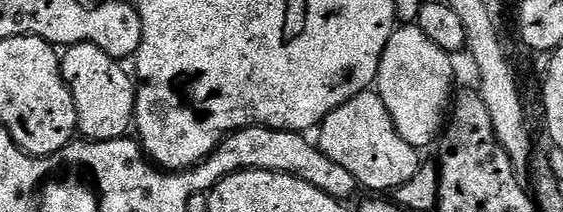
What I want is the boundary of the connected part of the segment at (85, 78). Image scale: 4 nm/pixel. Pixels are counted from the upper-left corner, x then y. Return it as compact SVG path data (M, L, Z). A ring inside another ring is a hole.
M78 43L66 48L62 52L61 62L63 80L67 82L69 93L73 93L73 105L77 109L78 134L84 140L92 143L124 138L132 130L135 122L135 88L137 83L132 72L128 68L126 71L123 68L126 66L120 60L109 57L109 53L105 53L105 49L92 43Z

